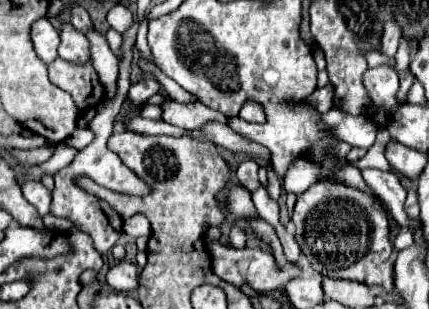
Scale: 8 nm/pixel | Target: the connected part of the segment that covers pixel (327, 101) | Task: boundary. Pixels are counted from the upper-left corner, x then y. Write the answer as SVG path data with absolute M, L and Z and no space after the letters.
M328 83L326 87L316 89L312 95L308 95L308 99L304 99L304 103L312 105L318 113L326 113L332 109L332 99L334 99L334 91L332 91L332 85Z

